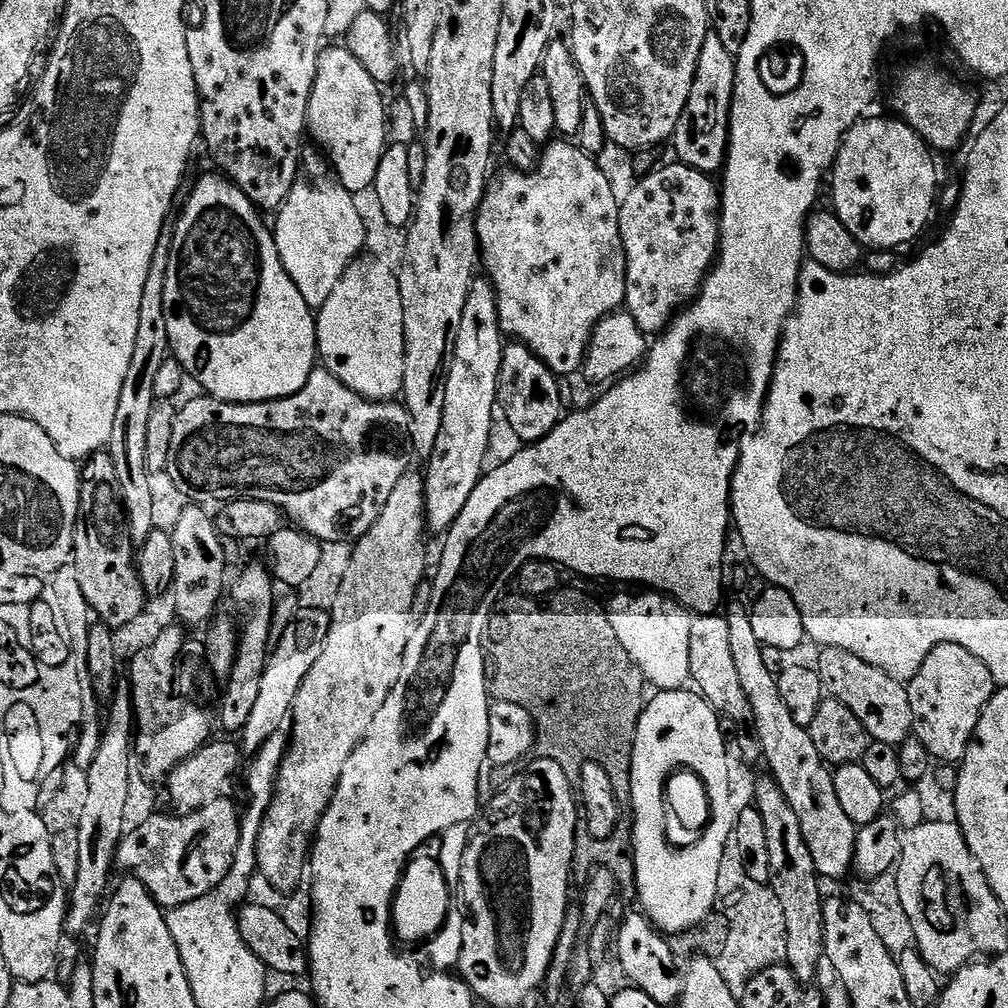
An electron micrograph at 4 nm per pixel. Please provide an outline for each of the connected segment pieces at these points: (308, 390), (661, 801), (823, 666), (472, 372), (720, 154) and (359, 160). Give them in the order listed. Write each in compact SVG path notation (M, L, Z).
M318 366L310 374L310 378L306 382L306 386L302 386L302 390L298 390L298 394L287 396L281 400L267 400L261 404L227 404L225 400L213 400L211 396L201 395L201 400L192 400L185 408L181 407L176 413L176 421L174 422L174 438L170 441L170 462L168 463L168 470L166 473L167 479L172 479L172 484L184 496L213 496L219 502L227 502L230 500L261 500L262 502L270 502L274 506L280 508L281 513L285 517L288 516L293 520L291 522L297 529L303 533L307 533L317 542L328 544L344 544L347 540L351 542L360 541L364 535L370 530L370 526L374 526L374 522L378 517L384 513L386 502L390 502L390 494L394 494L394 488L398 486L398 482L402 482L402 478L410 471L411 460L414 460L414 453L412 451L412 439L410 438L410 422L408 421L408 412L404 409L403 403L393 402L391 400L368 400L365 396L359 396L354 390L350 390L350 386L346 386L342 382L338 382L338 378L334 378L334 374L330 374L327 368Z
M677 690L674 692L655 693L656 697L649 699L644 706L644 712L638 722L638 730L634 738L634 754L632 755L632 803L630 819L632 822L632 839L630 851L632 861L636 864L635 895L640 896L639 907L643 915L652 922L652 927L661 933L676 932L683 934L700 927L709 916L713 915L716 895L720 892L720 871L724 868L724 851L730 848L734 836L734 807L732 808L732 784L728 781L728 748L724 745L724 732L720 729L721 717L706 703L703 696L695 691Z
M821 647L819 652L820 657L814 661L814 667L825 693L854 713L854 718L862 722L875 743L899 746L913 735L910 698L901 681L890 678L890 674L870 666L870 662L862 662L862 658L841 648Z
M487 278L473 279L466 294L462 326L458 326L458 342L454 342L454 354L446 378L446 410L442 410L442 430L438 430L438 442L426 460L424 515L429 533L447 533L458 514L462 514L462 506L470 502L474 486L478 486L484 475L483 459L490 441L491 414L498 402L496 391L505 343L494 286Z
M709 34L702 42L694 82L686 110L676 127L675 159L699 172L716 174L728 159L728 123L732 121L732 95L736 81L736 58L722 46L722 41Z
M347 46L325 47L316 63L316 77L308 99L308 123L310 136L326 153L331 171L341 188L353 194L361 194L373 187L378 174L378 162L389 143L388 116L384 113L384 96L381 85L370 78L366 66L350 54Z

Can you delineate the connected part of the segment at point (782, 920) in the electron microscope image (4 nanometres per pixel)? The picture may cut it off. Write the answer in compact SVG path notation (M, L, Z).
M751 878L743 882L744 892L740 901L725 911L724 915L730 922L729 941L726 942L726 951L716 959L720 972L735 992L743 991L750 976L769 968L773 963L785 961L788 954L786 914L777 896L769 885L759 884Z

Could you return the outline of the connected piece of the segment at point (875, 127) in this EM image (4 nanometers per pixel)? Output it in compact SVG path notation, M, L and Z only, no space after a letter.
M899 118L861 119L844 135L830 173L832 204L852 237L868 250L897 250L924 232L938 204L933 149Z

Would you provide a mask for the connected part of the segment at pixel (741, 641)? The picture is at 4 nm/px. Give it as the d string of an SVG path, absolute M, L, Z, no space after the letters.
M732 604L726 609L730 626L730 651L734 653L734 667L738 669L738 679L742 682L742 690L746 690L746 698L750 698L750 710L754 710L752 724L756 737L760 740L763 763L768 763L767 771L773 780L778 782L782 794L786 794L786 802L794 809L798 823L802 826L802 838L806 838L806 846L810 846L810 858L814 858L814 866L821 877L829 876L832 880L840 880L847 872L851 873L856 858L857 824L846 818L846 810L838 802L838 794L834 791L832 781L834 772L818 754L814 746L814 738L810 738L807 728L798 726L794 718L790 718L790 709L782 702L782 690L778 690L778 678L765 669L762 659L763 644L758 642L754 634L752 617L747 607Z

